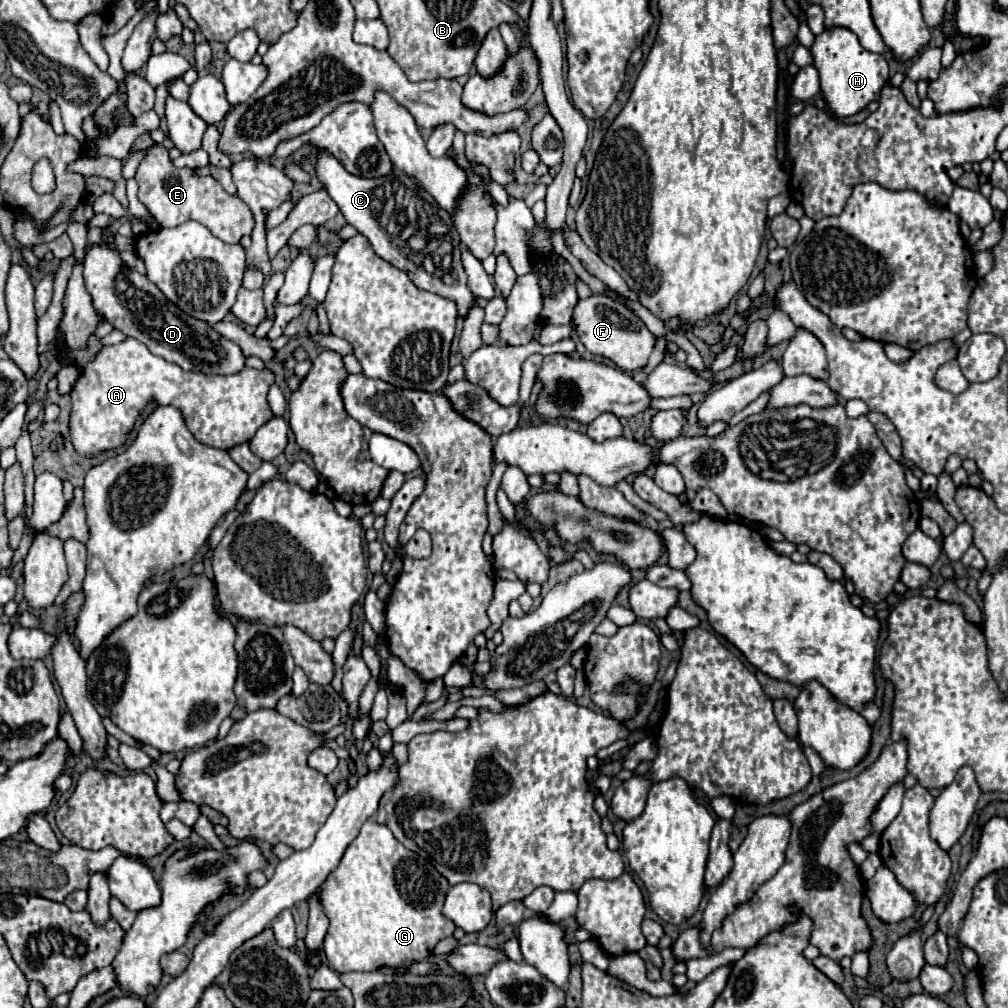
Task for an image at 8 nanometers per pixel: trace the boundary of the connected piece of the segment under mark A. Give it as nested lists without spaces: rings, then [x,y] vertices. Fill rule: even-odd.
[[[126,339],[120,345],[104,347],[96,359],[82,369],[82,375],[70,393],[70,439],[80,455],[114,449],[124,443],[138,413],[150,399],[154,399],[158,405],[178,407],[198,441],[210,447],[232,449],[234,445],[248,443],[256,429],[272,417],[266,401],[272,383],[274,375],[270,369],[256,371],[244,367],[236,375],[188,373],[178,365],[152,355],[144,343]]]

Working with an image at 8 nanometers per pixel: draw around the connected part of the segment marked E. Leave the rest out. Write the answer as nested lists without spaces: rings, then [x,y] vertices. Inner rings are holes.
[[[152,145],[144,149],[144,159],[136,169],[138,181],[138,199],[148,207],[148,211],[156,217],[160,227],[178,227],[188,219],[194,219],[208,227],[214,237],[224,243],[240,243],[244,235],[250,235],[254,229],[254,217],[248,205],[240,201],[238,195],[230,195],[224,191],[220,181],[212,175],[196,175],[190,167],[174,167],[168,149],[164,145]]]

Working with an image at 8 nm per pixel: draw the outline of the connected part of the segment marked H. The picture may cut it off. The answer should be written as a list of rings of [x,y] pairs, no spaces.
[[[830,27],[824,29],[814,39],[814,45],[810,47],[814,57],[814,67],[820,75],[822,95],[828,101],[832,113],[838,117],[848,117],[864,109],[870,101],[876,101],[880,97],[882,85],[888,81],[888,61],[884,55],[876,55],[866,51],[858,37],[846,29],[846,27]]]

